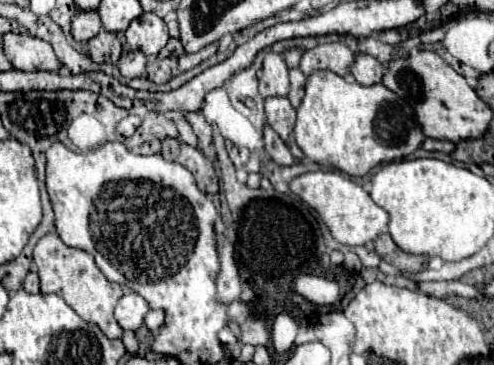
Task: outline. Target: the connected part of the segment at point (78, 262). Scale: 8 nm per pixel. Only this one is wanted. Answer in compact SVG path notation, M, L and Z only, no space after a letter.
M48 233L36 243L34 261L38 265L42 293L60 295L82 319L86 319L88 323L96 323L106 333L106 337L122 337L122 329L114 319L114 307L124 291L118 283L112 283L102 275L90 253L68 247L56 233Z

